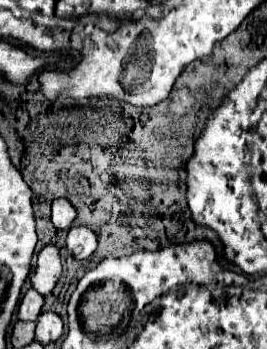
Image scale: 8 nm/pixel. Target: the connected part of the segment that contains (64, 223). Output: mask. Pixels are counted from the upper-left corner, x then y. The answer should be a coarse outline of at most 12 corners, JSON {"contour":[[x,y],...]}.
{"contour":[[66,198],[52,202],[52,224],[68,230],[76,210]]}

